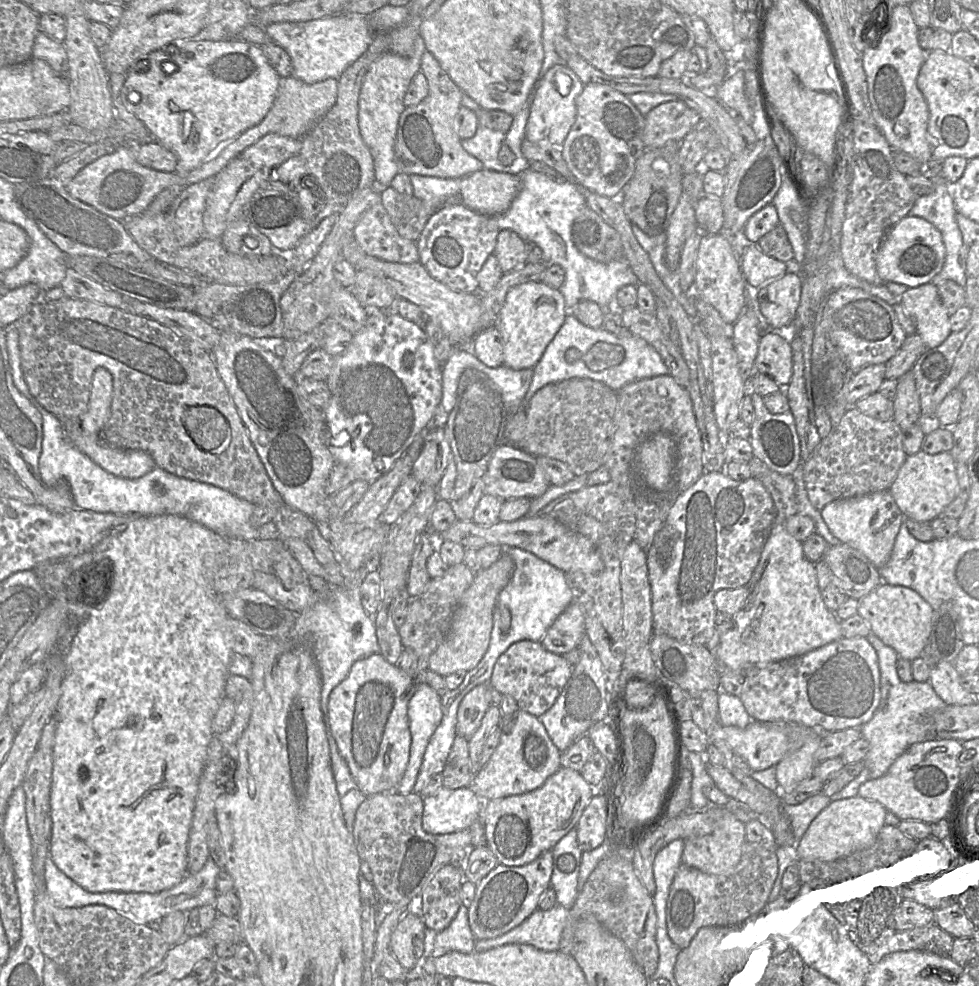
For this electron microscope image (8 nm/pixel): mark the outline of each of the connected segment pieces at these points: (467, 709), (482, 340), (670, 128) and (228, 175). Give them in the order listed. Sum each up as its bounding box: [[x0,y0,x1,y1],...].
[[457,684,490,738],[472,323,504,368],[643,100,700,150],[201,133,301,240]]

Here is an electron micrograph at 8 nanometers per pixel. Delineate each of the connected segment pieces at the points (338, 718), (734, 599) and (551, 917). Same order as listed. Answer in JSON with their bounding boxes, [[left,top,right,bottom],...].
[[328,653,423,796],[705,586,748,652],[475,903,569,952]]

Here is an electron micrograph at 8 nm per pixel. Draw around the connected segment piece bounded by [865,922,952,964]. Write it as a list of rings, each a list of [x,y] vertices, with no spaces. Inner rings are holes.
[[[932,922],[923,927],[888,931],[888,936],[878,948],[865,954],[870,964],[901,950],[924,950],[950,957],[951,945],[950,934]]]

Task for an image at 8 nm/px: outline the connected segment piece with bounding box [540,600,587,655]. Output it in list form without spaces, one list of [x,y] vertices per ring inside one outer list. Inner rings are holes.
[[[575,600],[558,616],[540,641],[545,649],[564,655],[576,649],[585,632],[583,610]]]

